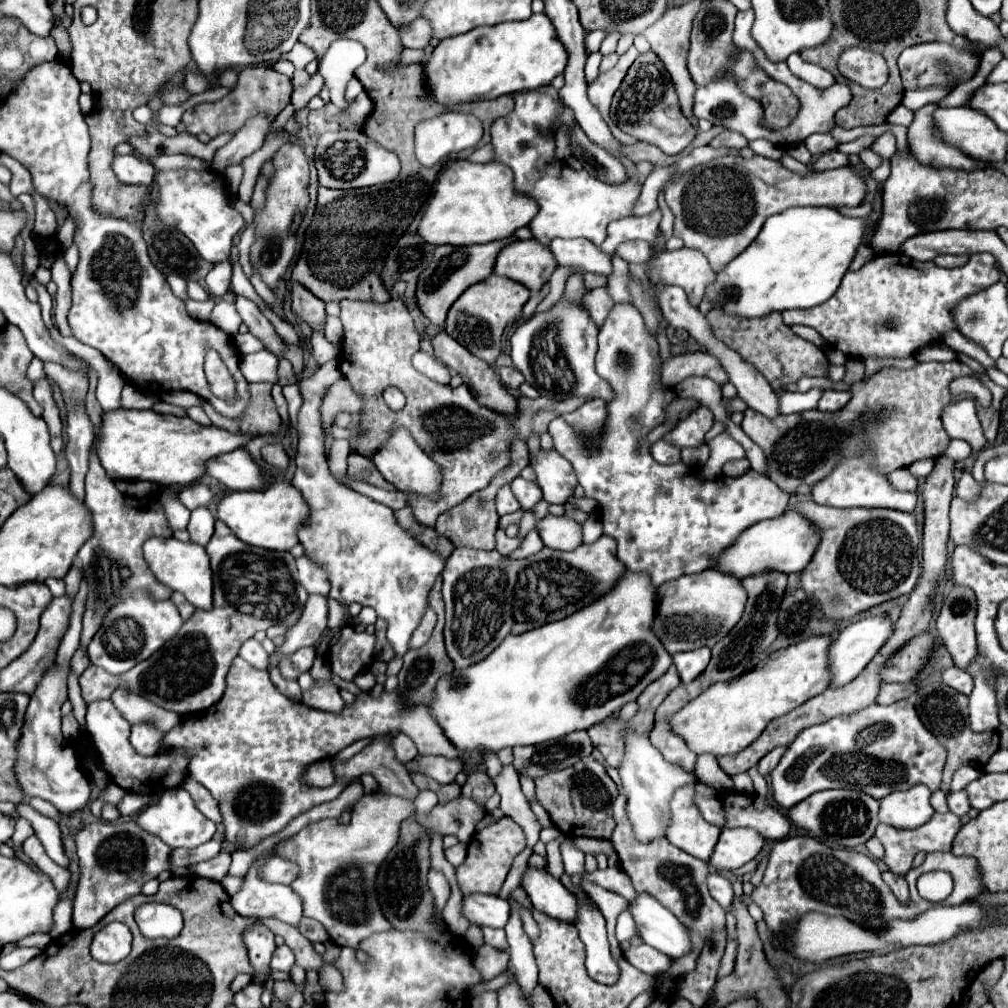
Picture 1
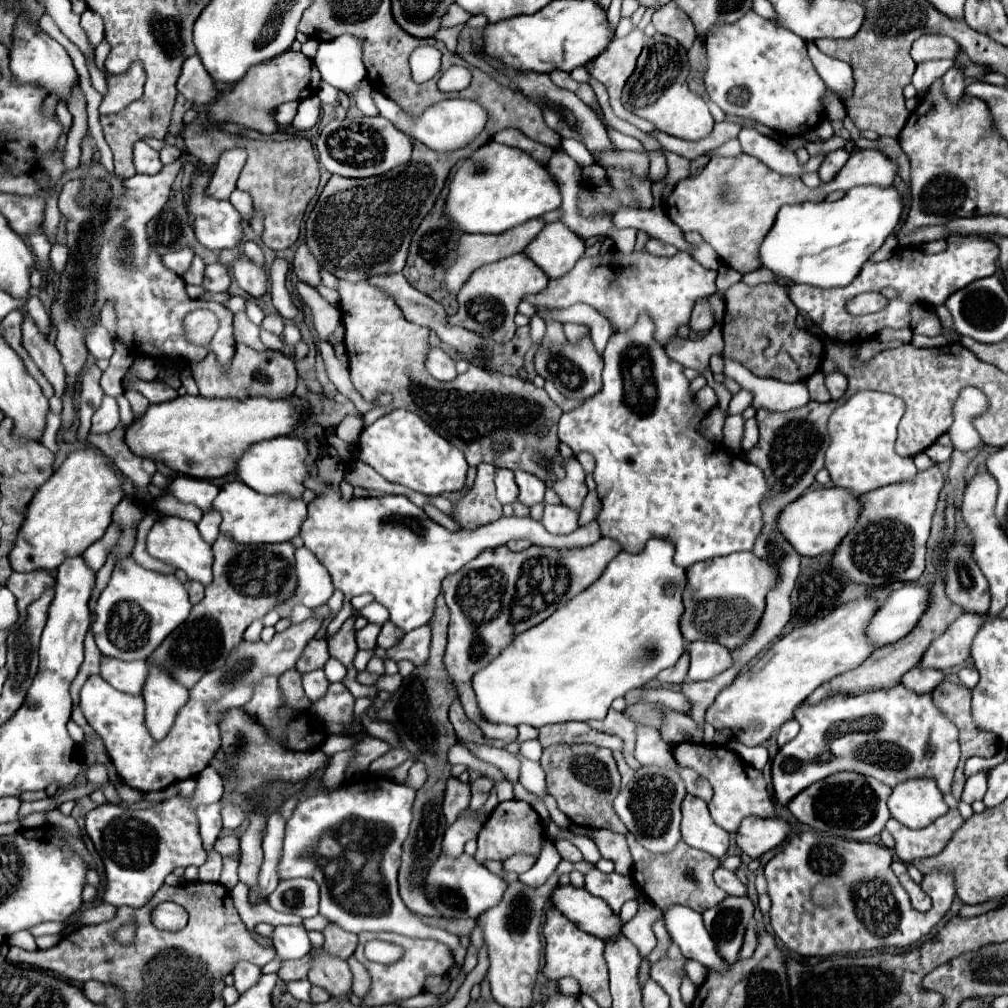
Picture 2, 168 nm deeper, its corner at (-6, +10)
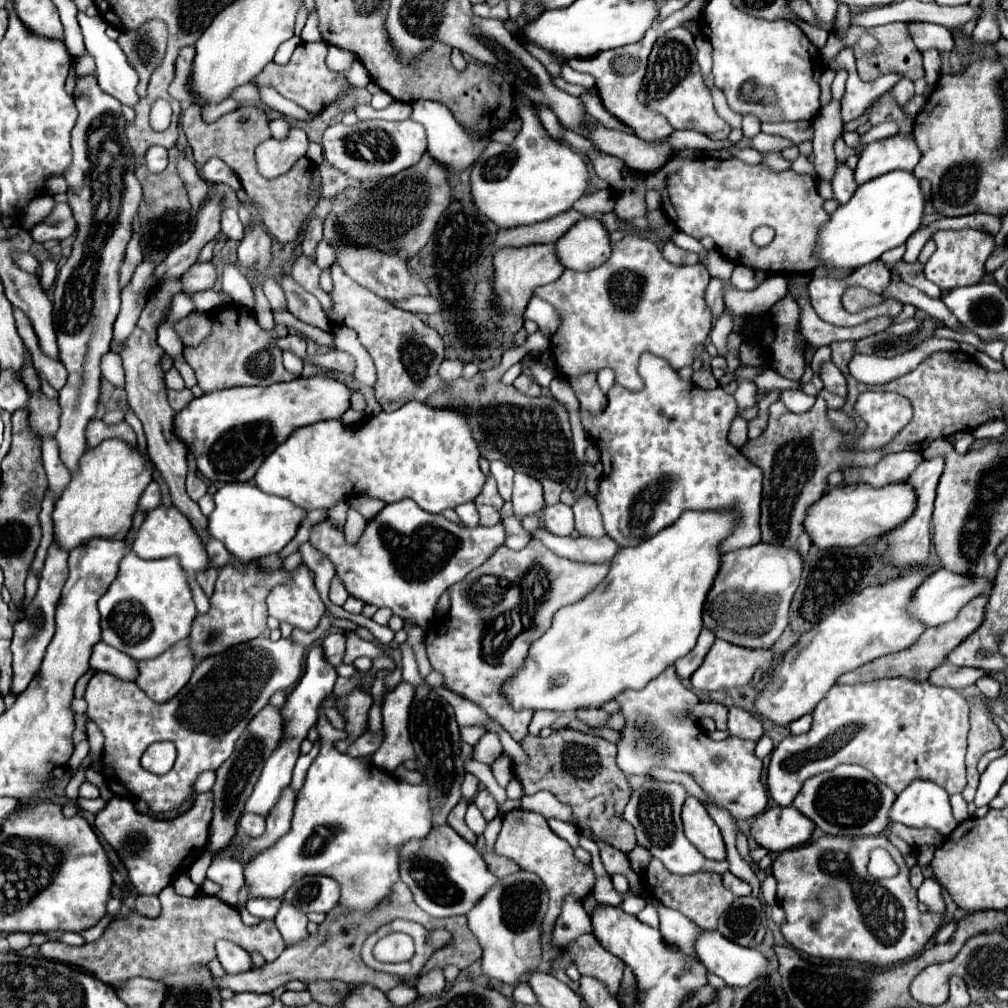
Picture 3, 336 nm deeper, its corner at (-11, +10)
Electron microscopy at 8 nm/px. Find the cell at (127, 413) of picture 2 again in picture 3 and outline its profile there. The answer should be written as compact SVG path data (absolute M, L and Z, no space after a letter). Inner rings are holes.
M128 551L128 555L122 559L118 577L112 581L110 589L100 599L98 609L100 609L100 615L102 615L102 623L100 623L102 641L110 647L116 647L118 651L128 653L136 661L156 657L158 653L166 651L170 645L174 645L182 637L188 637L192 621L196 617L196 607L194 607L192 591L190 591L190 585L188 585L188 575L180 567L178 559L176 557L166 557L166 559L146 561L146 559L140 559L138 555L134 555L132 551Z

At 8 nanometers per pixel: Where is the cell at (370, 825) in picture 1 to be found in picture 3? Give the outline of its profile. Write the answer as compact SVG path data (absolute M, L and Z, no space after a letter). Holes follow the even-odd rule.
M320 709L320 719L316 723L316 731L322 741L320 755L308 769L304 785L296 799L296 809L292 817L292 829L280 837L272 847L258 853L248 865L244 865L244 879L248 885L248 899L260 897L284 897L292 883L302 879L304 875L328 875L334 877L342 891L346 891L344 909L350 911L370 911L378 905L388 893L390 887L400 879L398 877L398 849L412 837L426 837L432 829L432 809L428 801L426 783L410 785L398 781L394 775L376 769L366 759L348 757L346 753L338 753L334 749L334 739L340 739L344 731L334 729Z

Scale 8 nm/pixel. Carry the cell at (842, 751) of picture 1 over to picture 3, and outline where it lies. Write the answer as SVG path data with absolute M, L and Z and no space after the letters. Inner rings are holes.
M884 677L884 679L878 679L878 681L870 681L870 683L858 683L858 685L834 685L834 689L826 695L826 699L822 699L818 703L818 707L812 711L812 717L814 717L814 723L810 727L808 733L804 735L790 735L786 737L774 751L772 751L772 759L770 759L770 767L768 767L768 777L766 777L766 787L768 787L768 793L770 797L786 807L786 805L792 805L794 797L798 795L802 783L816 775L816 773L822 773L822 771L830 771L834 769L836 765L840 763L856 763L856 765L862 765L866 767L868 771L872 771L882 783L886 783L894 793L902 793L912 781L916 779L930 779L934 783L938 783L942 789L946 789L950 795L954 793L962 793L962 789L966 787L966 765L964 765L964 755L966 755L966 735L968 735L968 729L970 729L970 723L968 723L968 701L962 693L958 693L956 689L950 689L950 687L936 687L932 685L930 681L910 681L908 677Z

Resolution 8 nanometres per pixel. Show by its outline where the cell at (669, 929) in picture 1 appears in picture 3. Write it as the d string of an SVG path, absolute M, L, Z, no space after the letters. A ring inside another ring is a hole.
M704 931L696 941L696 955L706 965L706 969L718 977L722 977L730 987L746 987L756 979L770 975L768 959L752 947L742 947L726 937L722 937L718 931Z

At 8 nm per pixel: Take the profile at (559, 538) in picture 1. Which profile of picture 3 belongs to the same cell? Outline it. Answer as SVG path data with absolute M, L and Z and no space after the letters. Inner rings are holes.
M556 503L544 509L544 527L554 535L570 535L574 531L572 509L564 503Z

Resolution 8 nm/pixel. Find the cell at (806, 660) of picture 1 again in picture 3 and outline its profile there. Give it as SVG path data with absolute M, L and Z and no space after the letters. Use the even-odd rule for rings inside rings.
M920 567L920 569L904 571L902 575L898 575L894 579L888 579L882 585L866 587L856 597L852 597L848 603L840 605L830 617L826 617L824 621L820 621L818 625L814 625L810 631L806 631L800 637L800 641L784 655L782 663L774 667L772 679L764 687L764 691L758 693L758 697L756 697L756 713L762 715L764 719L776 723L776 725L788 725L788 723L796 721L798 717L810 713L810 709L814 709L826 697L826 693L836 685L836 681L838 681L838 677L842 673L858 669L864 663L870 663L872 659L878 659L882 655L896 653L896 651L902 651L902 649L910 647L920 637L920 633L926 627L918 619L914 619L912 615L908 615L906 607L912 601L914 591L918 589L918 585L926 577L930 577L930 571L924 569L924 567Z

